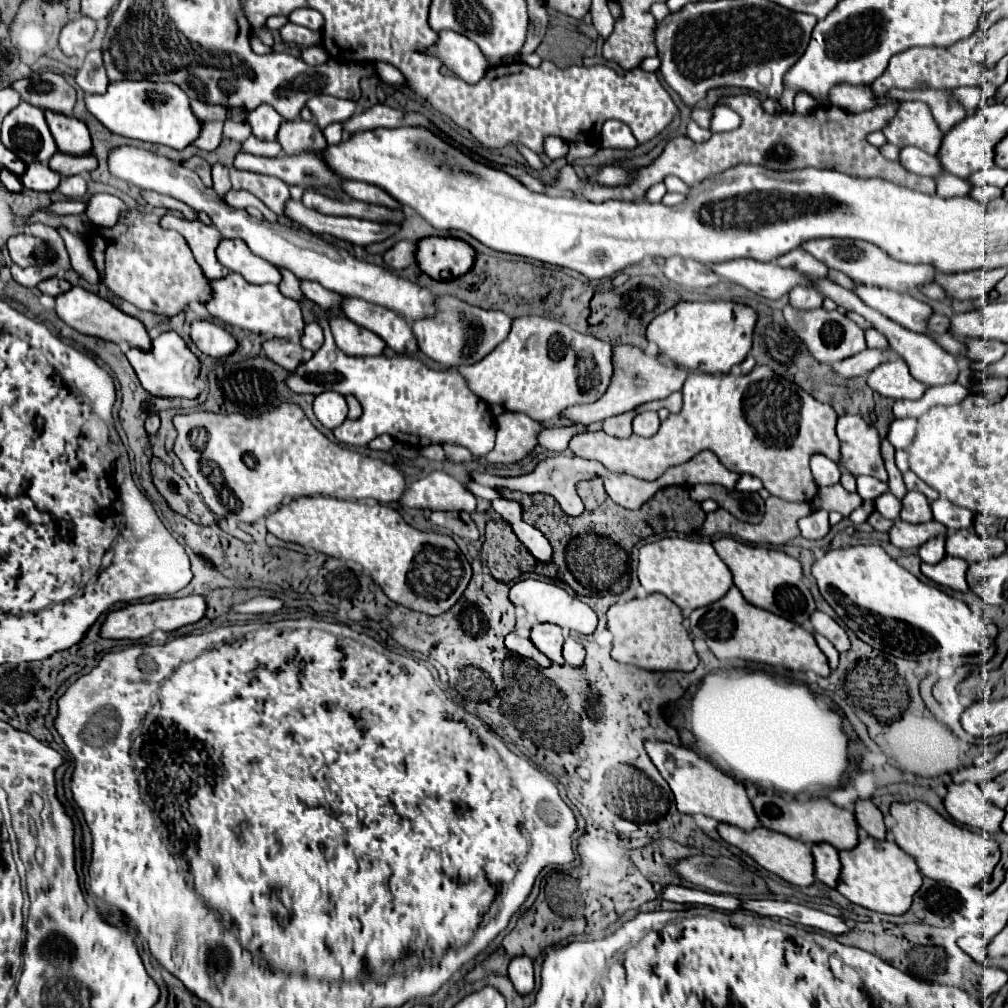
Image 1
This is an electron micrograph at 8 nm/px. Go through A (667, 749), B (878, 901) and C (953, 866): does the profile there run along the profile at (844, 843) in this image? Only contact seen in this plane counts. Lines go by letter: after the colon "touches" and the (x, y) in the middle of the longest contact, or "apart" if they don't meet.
A: touches (754, 812)
B: touches (852, 847)
C: apart

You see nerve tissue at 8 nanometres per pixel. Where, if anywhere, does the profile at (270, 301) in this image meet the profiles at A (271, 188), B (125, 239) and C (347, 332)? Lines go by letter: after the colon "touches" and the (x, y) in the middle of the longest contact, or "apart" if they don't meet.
A: apart
B: touches (212, 293)
C: apart

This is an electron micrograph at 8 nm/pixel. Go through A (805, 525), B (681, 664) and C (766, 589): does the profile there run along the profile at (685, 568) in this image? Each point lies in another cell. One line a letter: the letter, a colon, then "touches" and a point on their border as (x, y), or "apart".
A: apart
B: touches (673, 602)
C: touches (723, 561)

